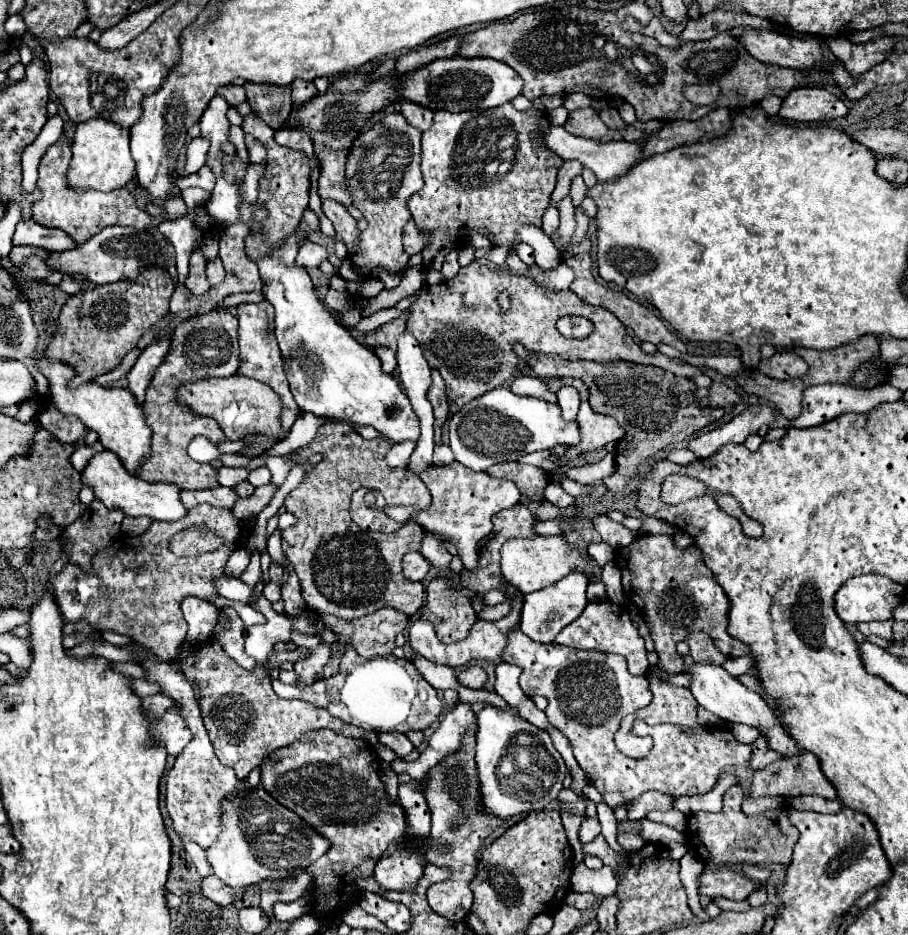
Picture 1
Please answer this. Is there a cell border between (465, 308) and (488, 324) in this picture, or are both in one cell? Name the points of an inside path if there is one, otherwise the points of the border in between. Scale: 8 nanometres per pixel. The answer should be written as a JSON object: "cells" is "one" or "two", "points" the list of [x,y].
{"cells":"one","points":[[476,321]]}

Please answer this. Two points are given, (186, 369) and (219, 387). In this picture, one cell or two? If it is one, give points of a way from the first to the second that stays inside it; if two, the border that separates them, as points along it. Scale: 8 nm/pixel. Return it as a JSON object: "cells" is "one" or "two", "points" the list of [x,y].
{"cells":"two","points":[[176,395],[177,388],[179,388],[181,384],[197,382],[197,380],[202,380],[205,378],[229,377],[234,376],[237,373]]}

